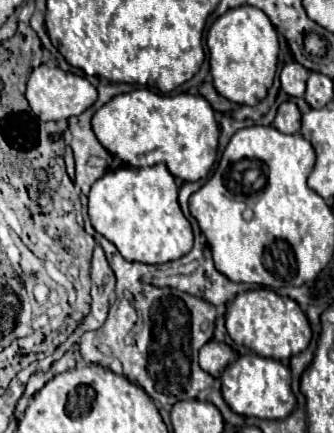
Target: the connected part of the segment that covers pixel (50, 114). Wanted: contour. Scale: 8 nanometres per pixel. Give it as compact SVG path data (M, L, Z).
M41 64L38 69L32 71L32 75L27 81L26 99L38 119L60 121L60 119L68 119L72 115L80 115L88 107L92 107L92 103L96 101L96 89L82 75L62 71L62 69L58 69L58 66L50 67L47 64Z

